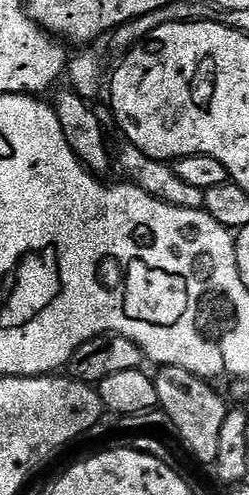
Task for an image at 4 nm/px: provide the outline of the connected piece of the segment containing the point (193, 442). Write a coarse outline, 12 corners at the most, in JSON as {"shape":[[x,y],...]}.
{"shape":[[177,367],[155,376],[184,447],[215,464],[229,406],[209,380]]}

